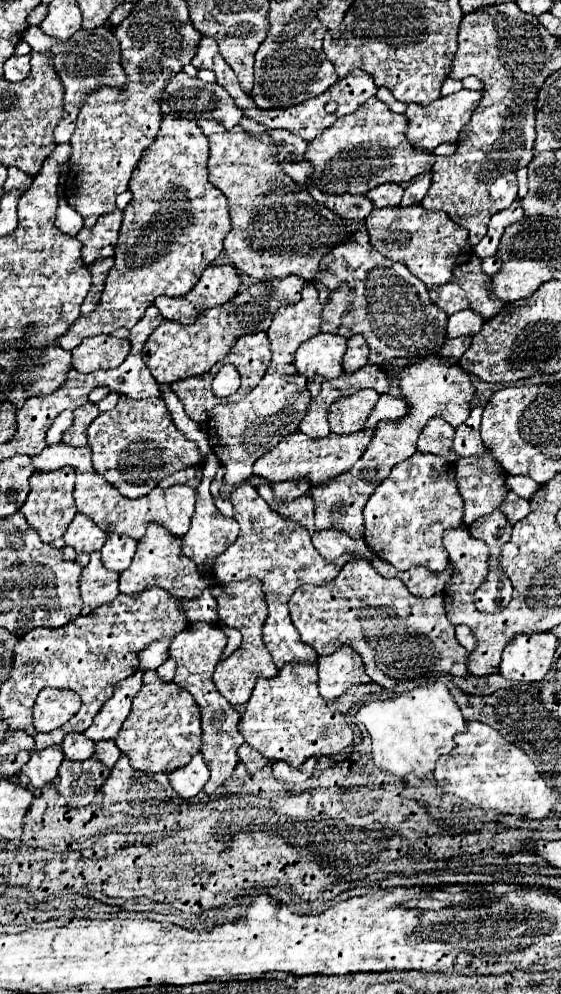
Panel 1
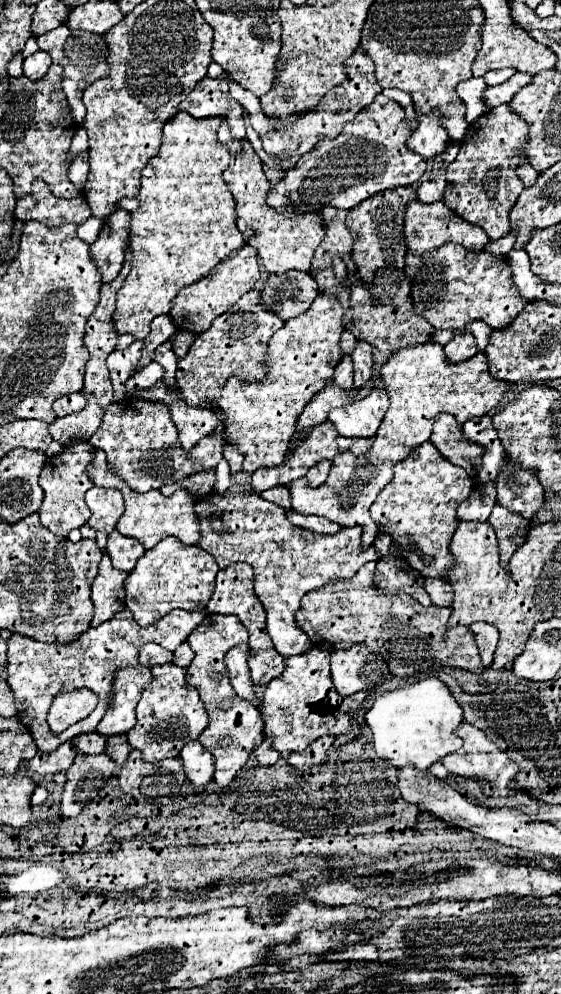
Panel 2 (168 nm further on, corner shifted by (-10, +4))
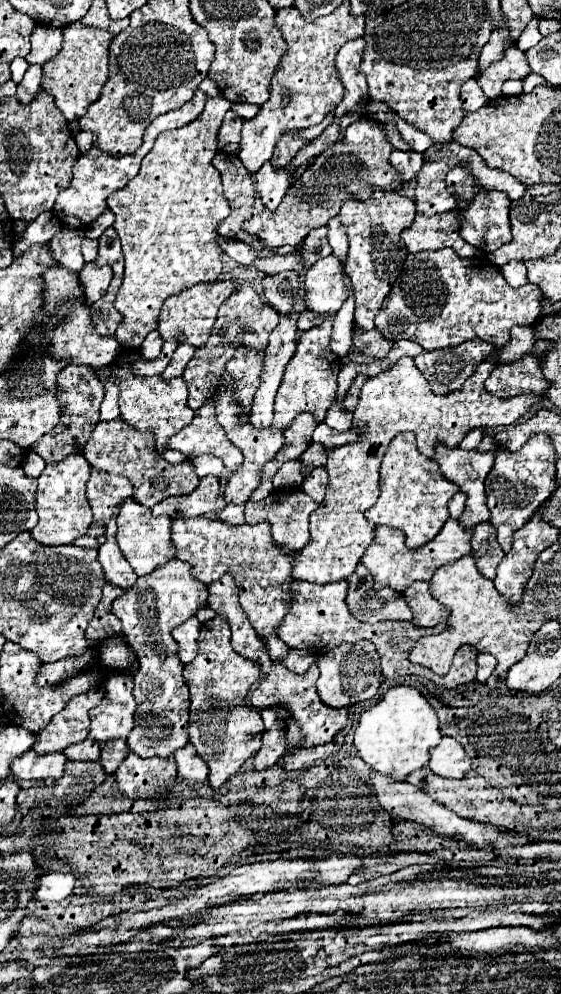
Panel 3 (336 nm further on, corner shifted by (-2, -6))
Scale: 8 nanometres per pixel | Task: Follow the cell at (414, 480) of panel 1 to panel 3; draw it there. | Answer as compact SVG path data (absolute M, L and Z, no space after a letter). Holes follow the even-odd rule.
M410 432L398 434L388 446L380 468L380 498L366 510L366 520L376 526L388 526L406 534L408 548L422 548L440 532L450 518L448 502L458 492L458 486L448 482L434 460L428 460L416 450L416 438Z

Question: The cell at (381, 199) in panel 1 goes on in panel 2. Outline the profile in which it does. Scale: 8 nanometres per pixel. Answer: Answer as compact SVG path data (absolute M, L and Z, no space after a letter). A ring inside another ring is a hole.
M394 188L394 192L380 192L378 196L372 196L370 200L364 200L362 204L348 210L346 226L354 236L354 248L352 258L358 266L358 274L362 282L370 288L374 282L374 274L380 268L396 268L402 270L406 266L406 242L404 242L404 214L406 206L416 200L414 188Z

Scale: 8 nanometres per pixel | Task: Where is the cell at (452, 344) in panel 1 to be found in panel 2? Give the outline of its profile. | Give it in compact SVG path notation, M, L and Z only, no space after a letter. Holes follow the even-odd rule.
M462 332L462 334L454 336L444 346L444 354L446 354L446 360L450 364L458 364L458 362L464 362L464 360L472 358L474 354L478 354L478 346L476 346L474 336L470 332Z

